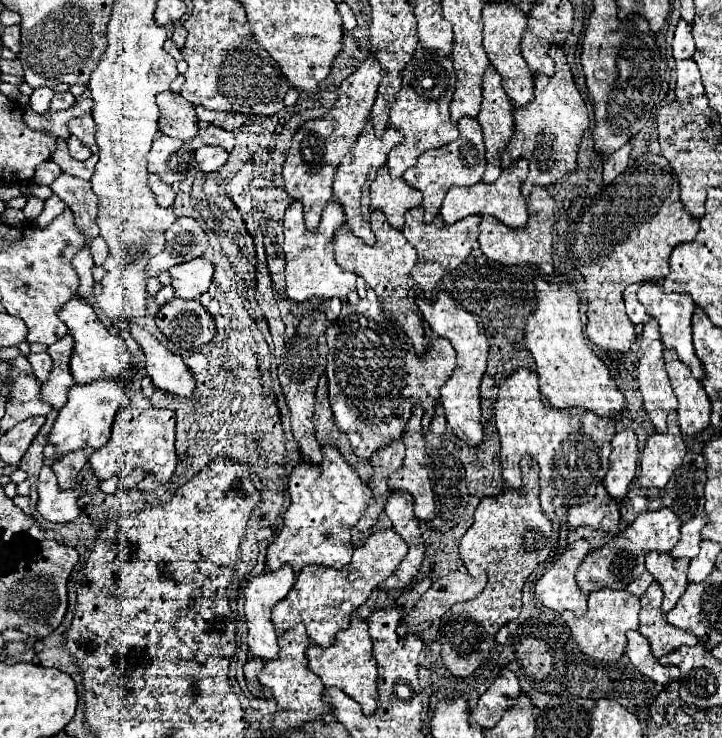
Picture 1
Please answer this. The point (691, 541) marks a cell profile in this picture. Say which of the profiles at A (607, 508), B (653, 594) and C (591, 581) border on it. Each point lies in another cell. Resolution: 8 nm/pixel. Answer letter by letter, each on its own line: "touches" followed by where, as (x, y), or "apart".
A: apart
B: apart
C: touches (679, 538)

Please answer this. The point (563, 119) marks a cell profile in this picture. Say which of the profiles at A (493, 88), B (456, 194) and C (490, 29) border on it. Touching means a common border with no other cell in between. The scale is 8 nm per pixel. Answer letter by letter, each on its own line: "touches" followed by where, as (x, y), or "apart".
A: touches (510, 138)
B: touches (525, 178)
C: touches (533, 94)

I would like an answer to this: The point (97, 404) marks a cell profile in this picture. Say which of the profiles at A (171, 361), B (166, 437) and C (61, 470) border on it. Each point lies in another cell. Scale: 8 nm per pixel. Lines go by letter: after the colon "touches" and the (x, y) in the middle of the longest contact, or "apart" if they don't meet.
A: touches (139, 347)
B: touches (119, 410)
C: touches (76, 450)

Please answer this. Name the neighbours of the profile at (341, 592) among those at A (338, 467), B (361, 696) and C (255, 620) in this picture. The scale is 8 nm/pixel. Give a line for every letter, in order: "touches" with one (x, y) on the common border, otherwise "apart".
A: touches (328, 567)
B: touches (334, 637)
C: touches (277, 603)

